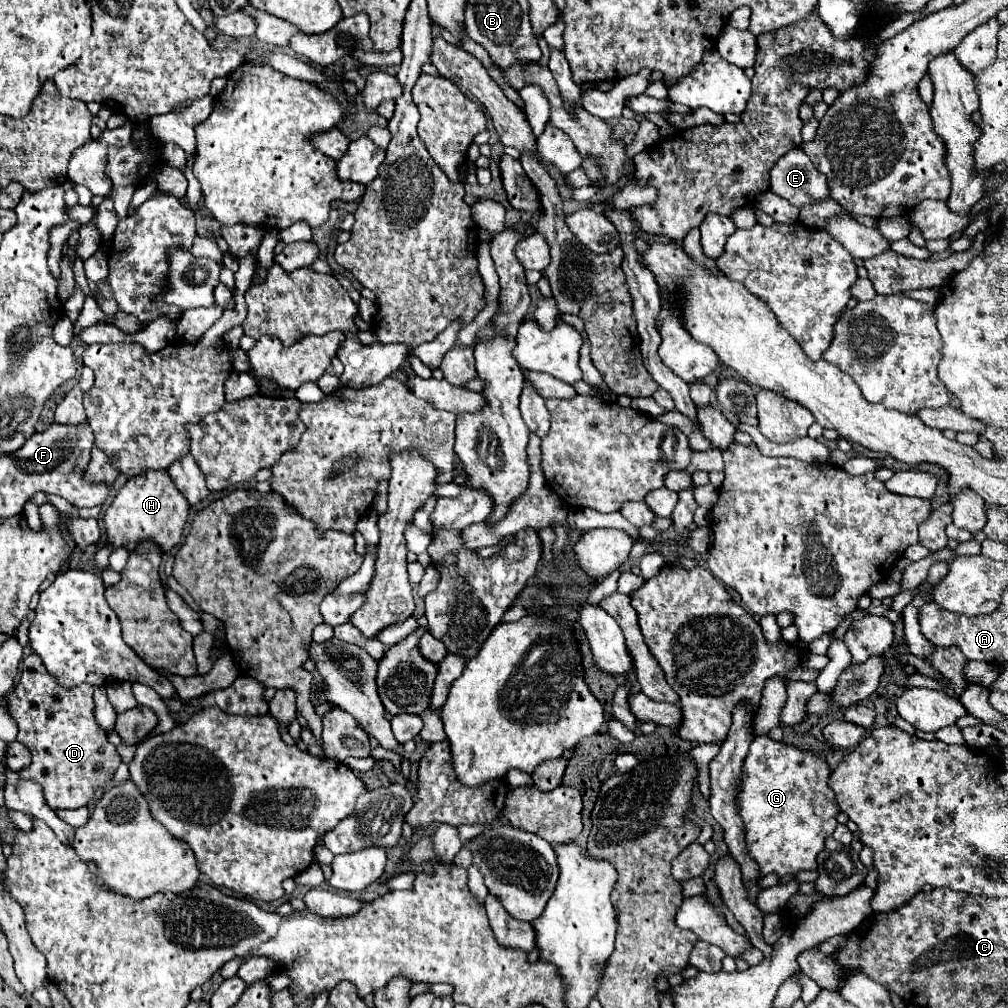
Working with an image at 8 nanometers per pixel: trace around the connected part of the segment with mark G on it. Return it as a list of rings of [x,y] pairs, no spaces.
[[[766,735],[756,737],[750,745],[750,753],[744,761],[744,783],[738,793],[740,799],[740,817],[746,825],[746,841],[750,857],[760,865],[762,875],[778,873],[798,873],[802,869],[816,869],[816,857],[824,849],[826,837],[830,837],[838,825],[838,805],[834,801],[834,793],[828,787],[830,767],[826,759],[810,749],[800,749],[794,745],[786,745],[782,741],[774,741]]]

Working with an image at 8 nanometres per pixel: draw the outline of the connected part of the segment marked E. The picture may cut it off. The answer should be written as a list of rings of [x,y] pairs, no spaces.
[[[800,147],[786,153],[770,169],[770,191],[788,199],[798,209],[830,199],[826,175],[814,167]]]

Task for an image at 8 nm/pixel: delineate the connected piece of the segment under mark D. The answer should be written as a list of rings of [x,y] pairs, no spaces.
[[[28,655],[20,667],[20,681],[8,695],[8,713],[18,723],[18,741],[32,753],[30,767],[22,769],[24,779],[42,785],[46,803],[52,809],[78,809],[90,805],[96,789],[104,787],[120,765],[116,747],[106,739],[94,717],[94,689],[78,685],[74,693],[62,693],[38,657]]]

